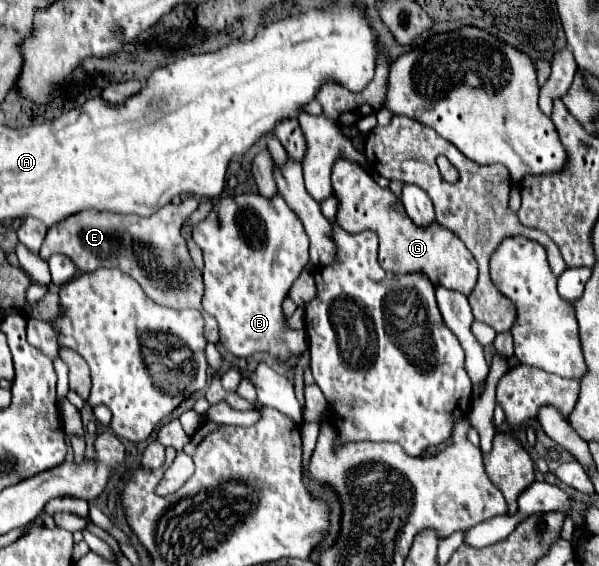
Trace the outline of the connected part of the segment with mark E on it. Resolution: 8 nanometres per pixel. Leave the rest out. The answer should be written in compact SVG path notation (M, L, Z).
M186 197L180 205L164 205L150 217L140 217L134 213L96 213L94 209L82 211L48 229L40 257L48 261L54 253L64 253L78 265L78 271L82 273L90 273L100 267L122 269L140 283L152 301L172 309L190 307L202 313L202 275L192 267L188 247L180 235L182 223L192 211L196 211L196 207L198 199Z

